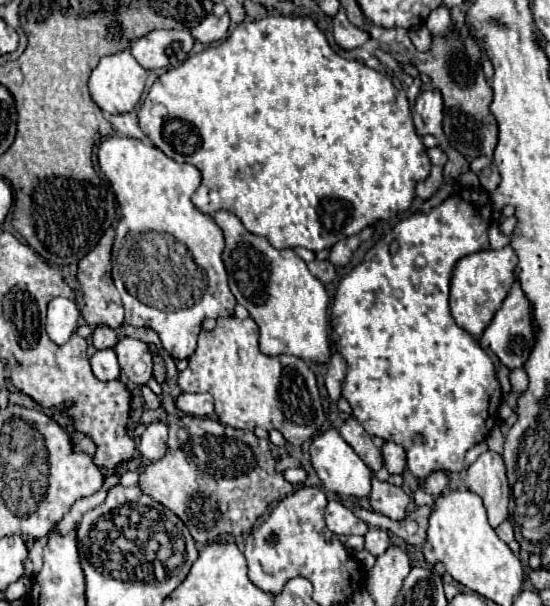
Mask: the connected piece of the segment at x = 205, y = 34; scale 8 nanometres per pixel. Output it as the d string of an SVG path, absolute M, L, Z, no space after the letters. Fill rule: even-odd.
M207 16L199 26L195 26L191 30L191 36L197 40L197 42L203 42L203 44L213 44L213 42L221 42L227 38L227 28L229 28L229 16Z

